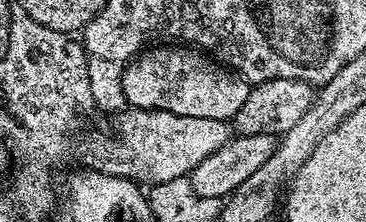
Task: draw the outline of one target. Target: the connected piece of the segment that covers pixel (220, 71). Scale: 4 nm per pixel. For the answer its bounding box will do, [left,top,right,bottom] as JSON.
[122,45,251,120]

